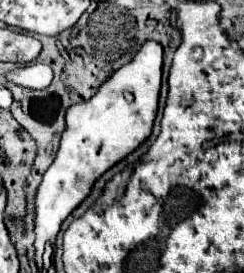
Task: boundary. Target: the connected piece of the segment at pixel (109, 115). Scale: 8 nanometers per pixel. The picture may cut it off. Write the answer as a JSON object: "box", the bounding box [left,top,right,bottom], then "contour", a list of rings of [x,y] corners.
{"box":[34,42,164,244],"contour":[[[144,42],[136,56],[118,68],[90,100],[68,108],[58,154],[44,172],[36,192],[34,244],[54,244],[60,224],[90,194],[92,184],[150,136],[158,110],[162,58],[164,50],[158,42]]]}

